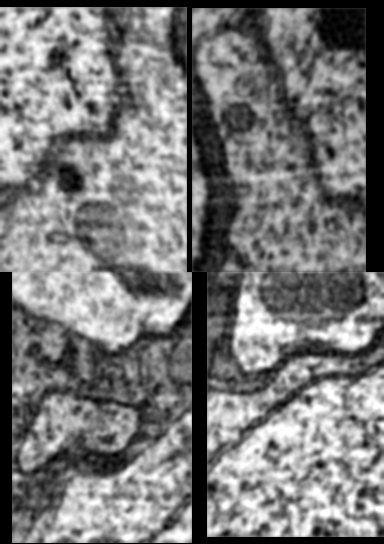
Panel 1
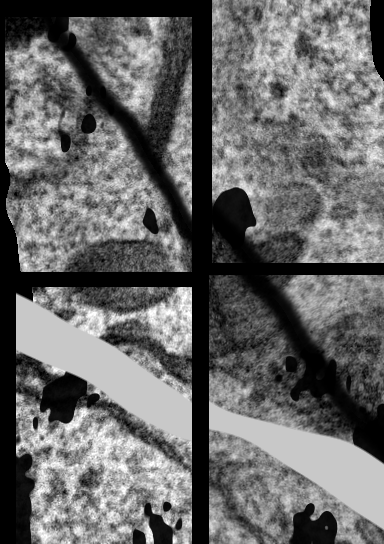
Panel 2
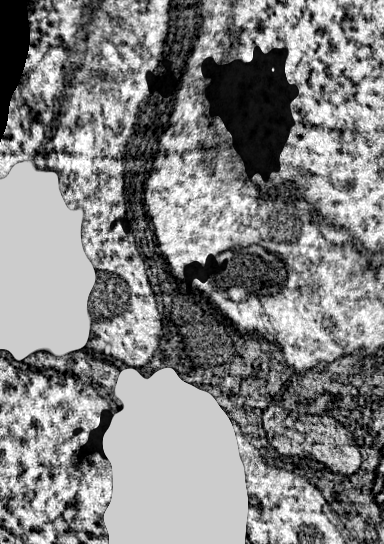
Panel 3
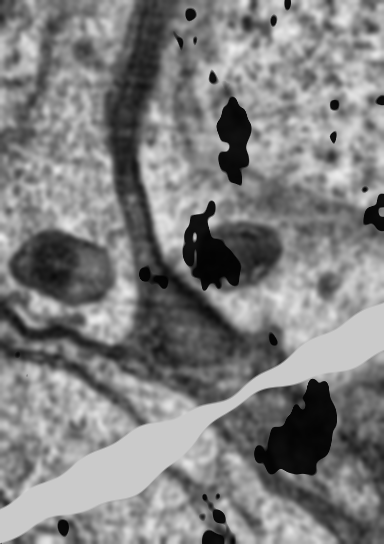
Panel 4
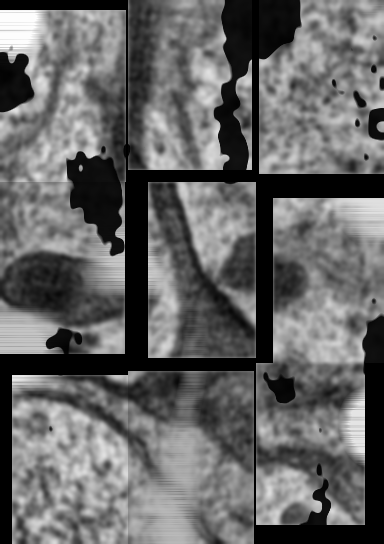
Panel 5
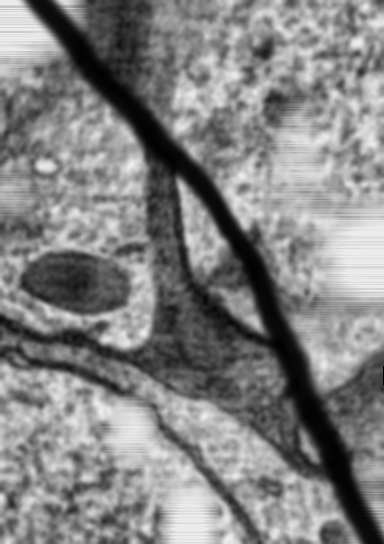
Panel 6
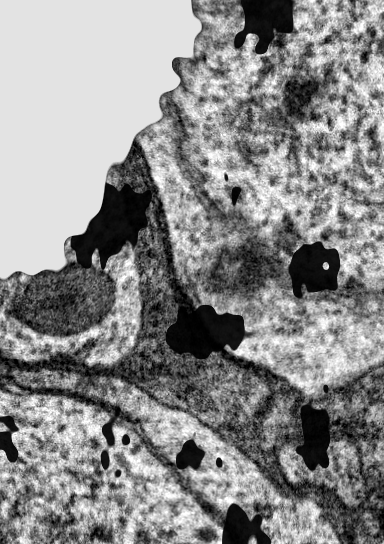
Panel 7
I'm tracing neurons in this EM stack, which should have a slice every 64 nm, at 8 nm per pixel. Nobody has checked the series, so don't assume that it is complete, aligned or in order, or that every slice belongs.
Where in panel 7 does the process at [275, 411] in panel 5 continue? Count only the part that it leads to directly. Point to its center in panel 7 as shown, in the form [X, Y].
[335, 465]

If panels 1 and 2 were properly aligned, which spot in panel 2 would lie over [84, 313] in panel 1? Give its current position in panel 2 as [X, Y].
[335, 292]

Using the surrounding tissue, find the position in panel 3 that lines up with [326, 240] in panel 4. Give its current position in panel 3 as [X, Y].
[330, 281]

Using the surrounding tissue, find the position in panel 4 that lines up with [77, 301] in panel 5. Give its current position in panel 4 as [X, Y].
[74, 281]

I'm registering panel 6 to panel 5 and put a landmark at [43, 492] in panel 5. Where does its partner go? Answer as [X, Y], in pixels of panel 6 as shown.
[36, 468]

